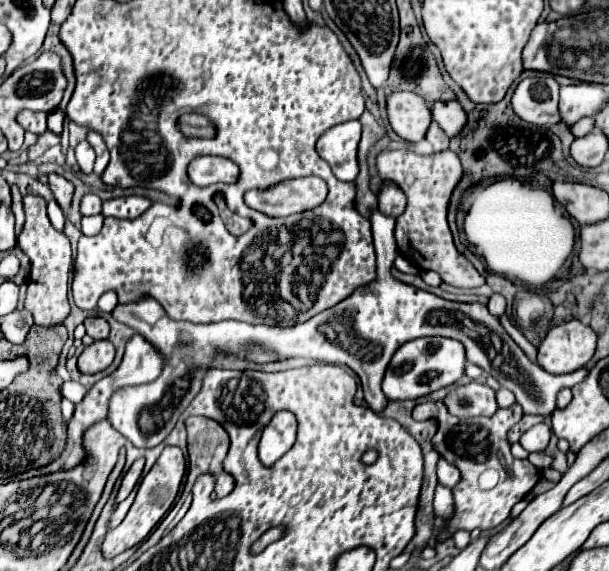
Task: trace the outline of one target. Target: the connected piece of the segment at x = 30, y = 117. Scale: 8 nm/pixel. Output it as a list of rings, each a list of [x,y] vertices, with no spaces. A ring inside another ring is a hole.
[[[22,111],[18,115],[18,123],[36,135],[44,133],[44,113],[34,113],[34,111]]]

